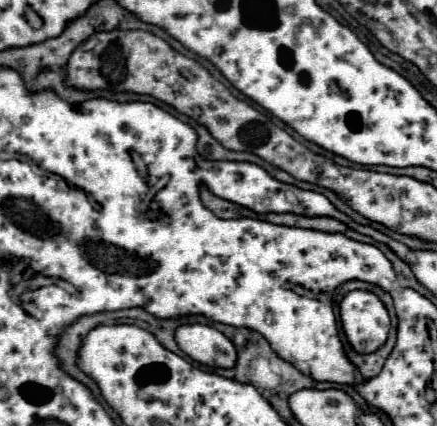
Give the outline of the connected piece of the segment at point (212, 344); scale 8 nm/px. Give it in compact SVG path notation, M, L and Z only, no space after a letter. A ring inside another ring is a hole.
M179 325L175 329L175 341L183 353L207 367L233 367L237 361L233 343L209 325Z

